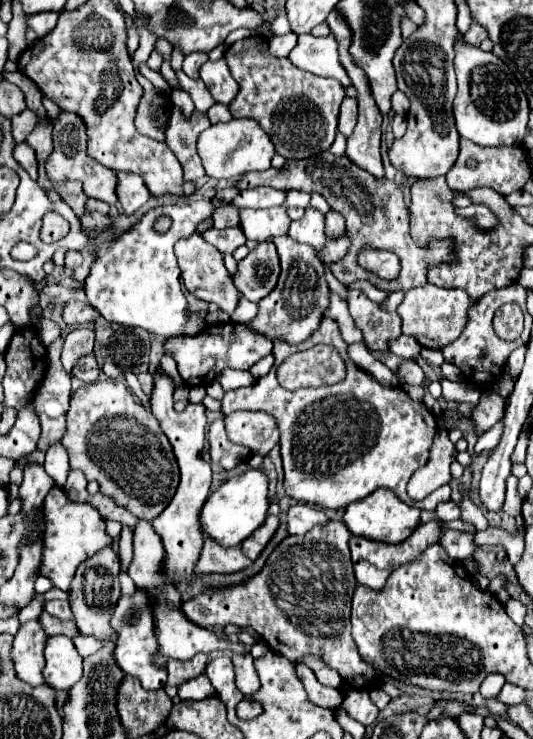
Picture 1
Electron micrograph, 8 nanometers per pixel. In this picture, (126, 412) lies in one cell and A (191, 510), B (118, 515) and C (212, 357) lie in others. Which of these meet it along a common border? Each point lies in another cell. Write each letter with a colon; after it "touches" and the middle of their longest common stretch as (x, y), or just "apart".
A: touches (174, 459)
B: touches (119, 505)
C: apart

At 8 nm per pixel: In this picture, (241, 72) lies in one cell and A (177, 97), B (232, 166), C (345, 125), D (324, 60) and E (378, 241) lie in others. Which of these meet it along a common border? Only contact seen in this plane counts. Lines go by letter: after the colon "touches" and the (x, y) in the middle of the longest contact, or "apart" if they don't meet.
A: apart
B: touches (261, 128)
C: touches (338, 113)
D: touches (315, 74)
E: touches (308, 156)

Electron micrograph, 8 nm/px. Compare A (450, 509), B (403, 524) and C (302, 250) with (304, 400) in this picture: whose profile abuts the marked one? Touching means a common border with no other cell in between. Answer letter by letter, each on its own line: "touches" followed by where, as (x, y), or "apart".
A: touches (440, 502)
B: touches (389, 490)
C: touches (300, 342)

